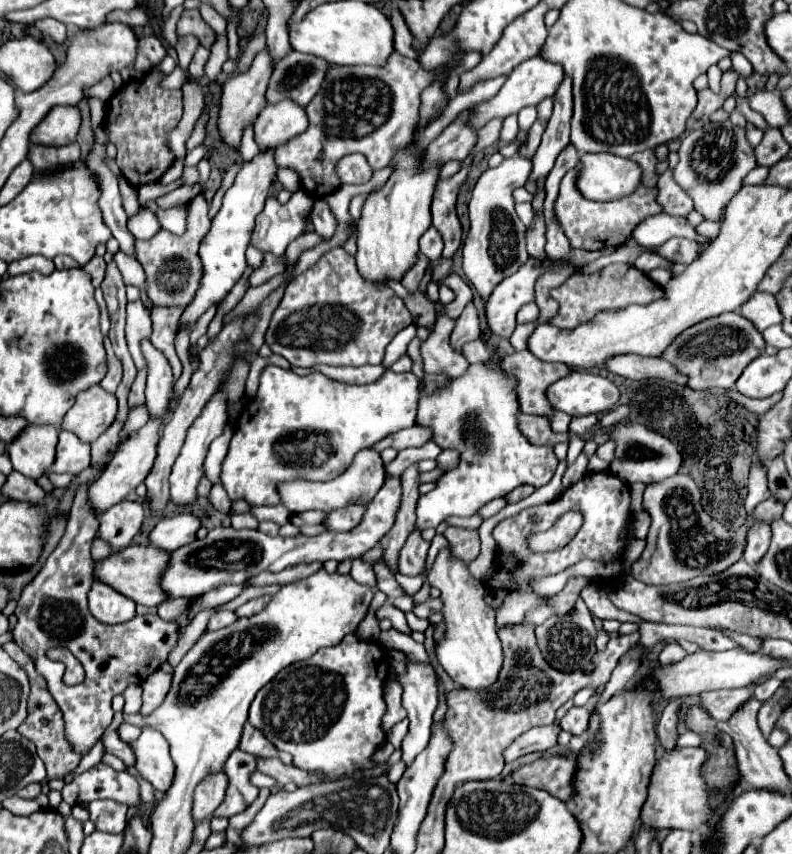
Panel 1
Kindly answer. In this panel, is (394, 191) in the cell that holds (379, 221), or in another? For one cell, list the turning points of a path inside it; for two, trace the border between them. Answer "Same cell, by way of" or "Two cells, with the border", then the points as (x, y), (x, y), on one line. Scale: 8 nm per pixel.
Same cell, by way of (389, 215)

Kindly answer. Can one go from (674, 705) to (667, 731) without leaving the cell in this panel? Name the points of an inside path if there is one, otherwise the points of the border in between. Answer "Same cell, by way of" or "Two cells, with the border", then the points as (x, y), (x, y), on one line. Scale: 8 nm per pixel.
Same cell, by way of (665, 720)

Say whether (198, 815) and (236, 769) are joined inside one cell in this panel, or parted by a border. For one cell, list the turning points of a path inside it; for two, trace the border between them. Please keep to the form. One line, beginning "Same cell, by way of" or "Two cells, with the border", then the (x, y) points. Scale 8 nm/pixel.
Two cells, with the border (214, 816), (215, 810), (225, 799), (228, 784), (227, 775), (223, 769)

